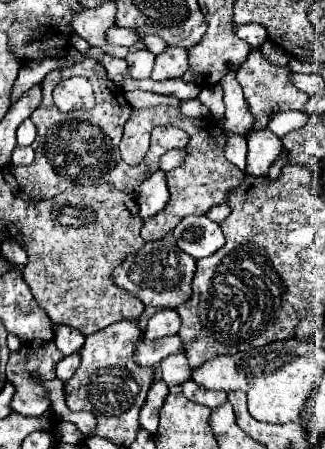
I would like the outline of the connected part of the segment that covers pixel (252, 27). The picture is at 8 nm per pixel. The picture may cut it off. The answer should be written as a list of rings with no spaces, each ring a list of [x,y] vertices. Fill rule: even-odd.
[[[242,24],[236,28],[236,36],[242,38],[244,42],[248,42],[250,46],[260,46],[268,40],[268,34],[266,34],[266,28],[260,26],[260,24]]]

